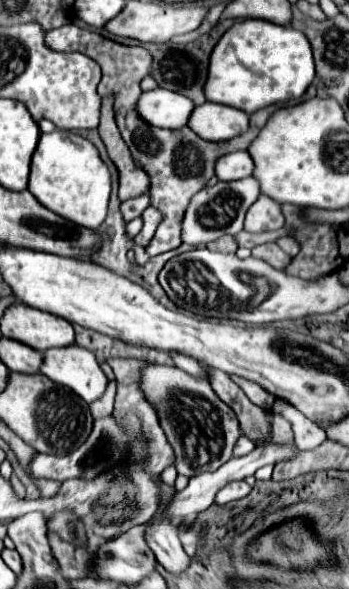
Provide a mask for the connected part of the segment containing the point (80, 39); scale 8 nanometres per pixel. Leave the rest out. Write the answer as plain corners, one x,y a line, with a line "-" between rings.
65,25
65,27
59,27
59,29
51,29
51,31
45,33
45,41
47,41
47,47
51,47
55,51
81,49
87,57
97,61
99,67
103,69
103,77
101,77
101,83
97,87
97,93
101,97
115,95
117,127
121,131
123,141
129,145
129,151
131,151
133,159
139,161
141,169
145,169
145,173
151,177
151,207
159,209
161,215
163,215
155,237
147,245
147,253
153,257
153,255
161,255
165,251
177,249
181,245
181,219
185,215
187,203
191,201
191,197
197,191
201,191
205,187
207,179
215,175
213,167
215,167
215,161
219,159
219,155
239,151
239,149
247,149
249,143
259,135
259,131
267,123
269,115
273,113
273,107
255,111
251,115
249,131
239,135
239,137
233,137
229,141
223,141
223,143
203,141
189,127
183,127
183,129
177,129
177,131
157,129
157,127
151,127
145,121
141,121
137,111
135,111
135,103
137,103
137,99
141,95
139,81
145,75
149,75
149,69
151,69
149,51
119,45
119,43
115,43
111,39
101,37
99,33
79,29
77,25

